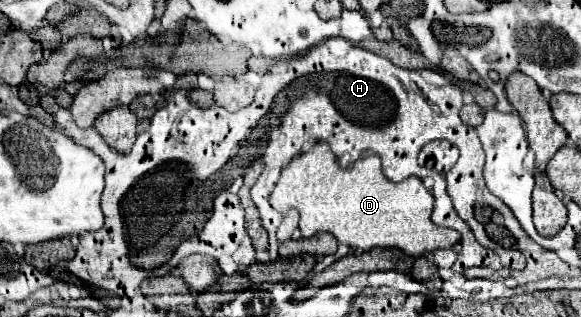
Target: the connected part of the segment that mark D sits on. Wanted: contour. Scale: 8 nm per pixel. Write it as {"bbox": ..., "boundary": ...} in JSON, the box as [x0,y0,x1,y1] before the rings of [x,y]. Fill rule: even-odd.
{"bbox":[270,142,460,256],"boundary":[[[316,142],[308,152],[302,152],[290,160],[282,168],[282,174],[276,182],[274,192],[270,194],[270,204],[280,212],[286,214],[290,208],[300,210],[300,232],[304,238],[310,238],[316,232],[330,232],[338,238],[340,244],[370,250],[374,246],[394,246],[400,248],[408,256],[422,256],[424,252],[432,252],[436,248],[452,248],[460,238],[456,230],[436,226],[430,220],[434,198],[426,190],[420,178],[410,176],[404,182],[390,182],[380,170],[380,158],[376,154],[368,154],[354,162],[348,168],[338,166],[338,158],[332,154],[326,142]]]}

